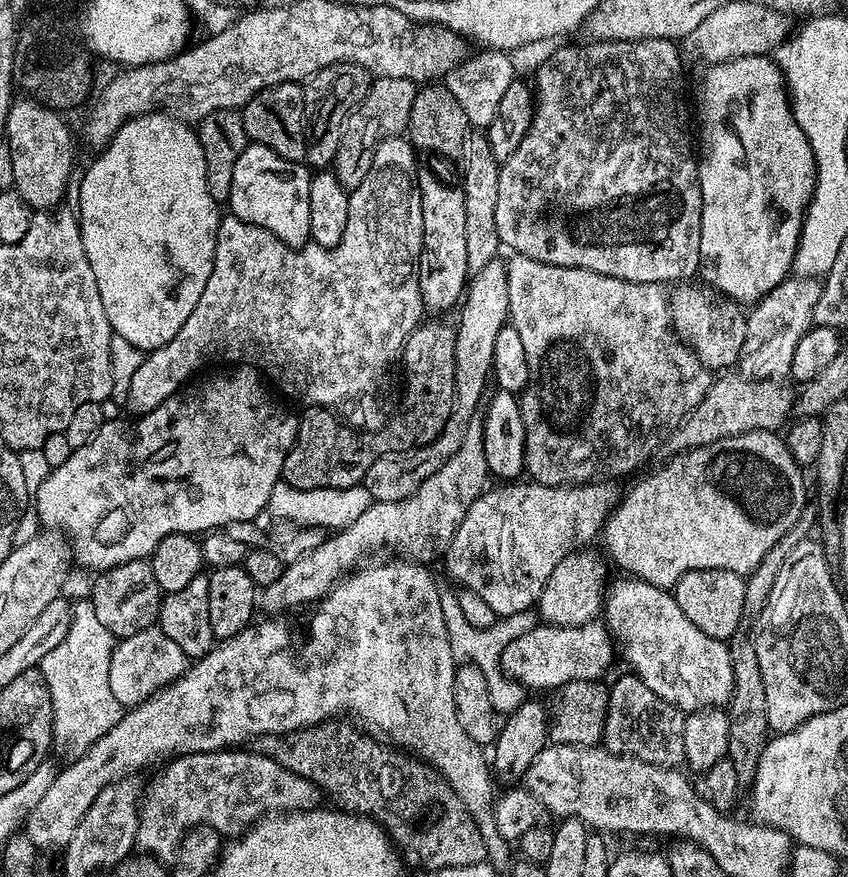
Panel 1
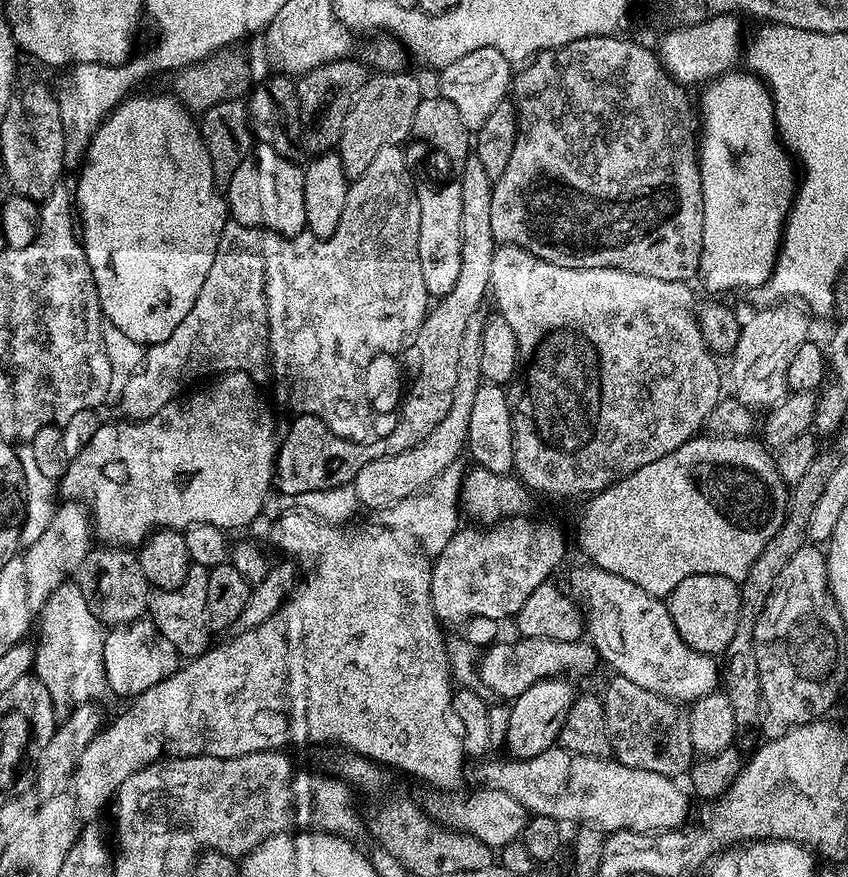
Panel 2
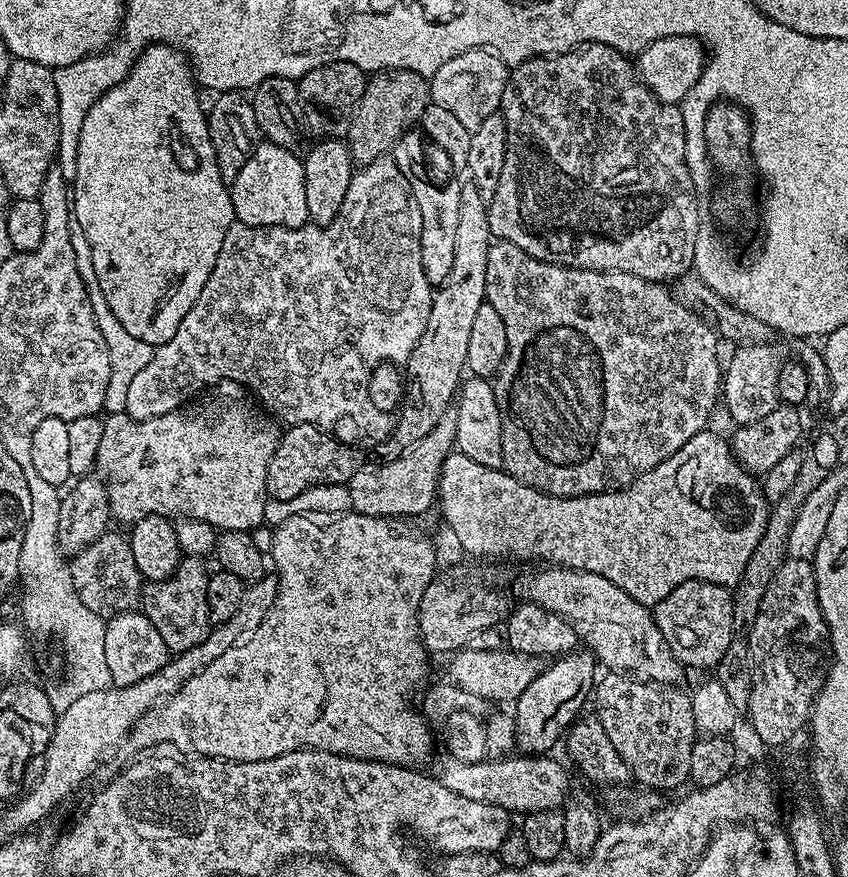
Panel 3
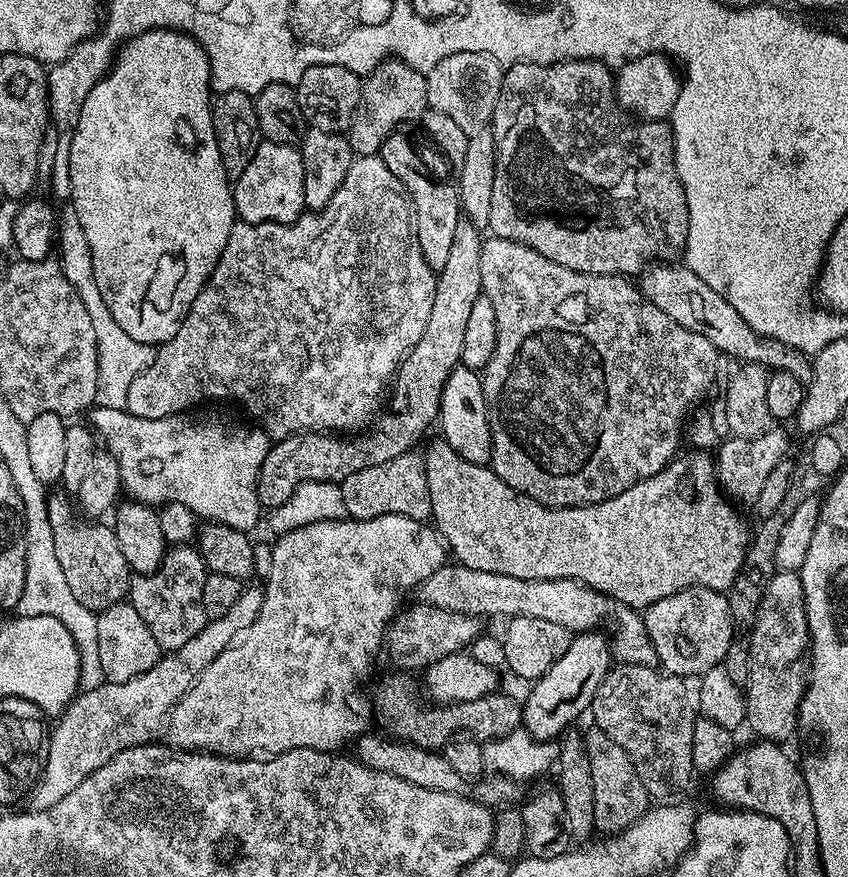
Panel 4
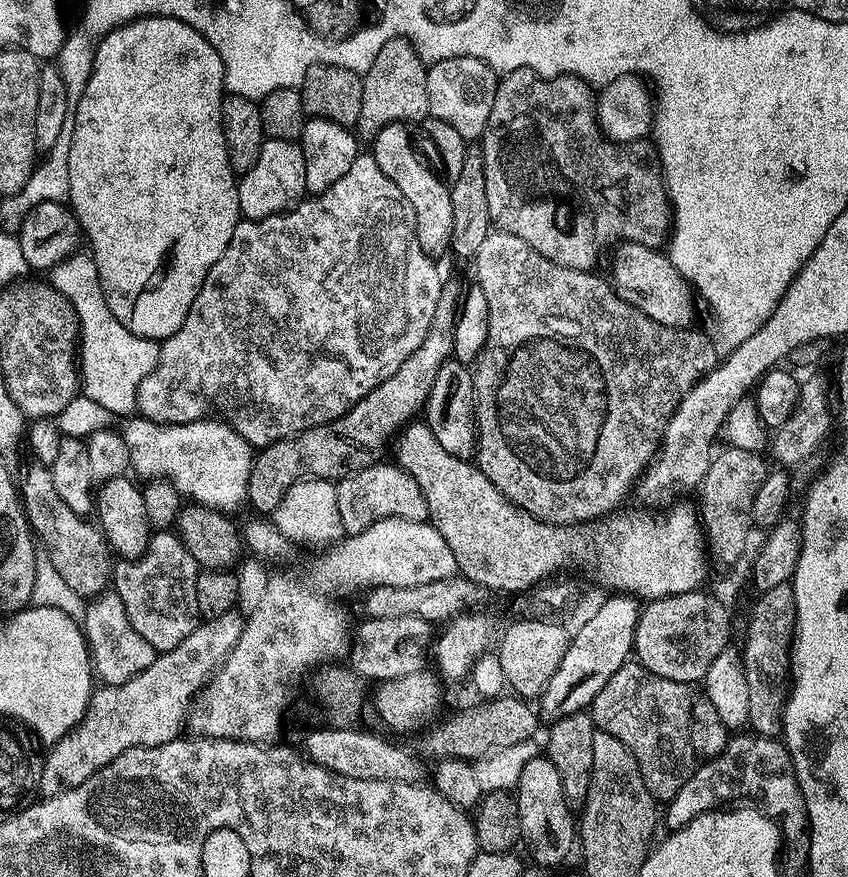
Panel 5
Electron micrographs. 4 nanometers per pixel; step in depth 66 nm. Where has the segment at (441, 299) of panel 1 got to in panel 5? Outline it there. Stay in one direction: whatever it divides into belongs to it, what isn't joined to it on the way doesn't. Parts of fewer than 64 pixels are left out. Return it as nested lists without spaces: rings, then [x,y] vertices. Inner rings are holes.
[[[403,123],[391,124],[370,141],[370,154],[382,174],[406,194],[406,202],[414,206],[414,218],[416,219],[416,233],[418,234],[418,246],[428,256],[439,258],[445,251],[449,251],[452,242],[452,227],[454,226],[454,206],[450,206],[450,187],[443,179],[439,180],[426,165],[420,161],[416,148],[412,145],[412,136],[407,132]]]

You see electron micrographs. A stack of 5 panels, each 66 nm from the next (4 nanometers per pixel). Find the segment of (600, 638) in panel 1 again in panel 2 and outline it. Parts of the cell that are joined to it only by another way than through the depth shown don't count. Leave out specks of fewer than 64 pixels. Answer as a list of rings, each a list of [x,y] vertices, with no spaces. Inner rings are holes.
[[[533,636],[531,638],[516,638],[513,644],[500,643],[496,642],[485,647],[478,663],[481,685],[484,688],[488,687],[496,696],[515,698],[522,695],[526,690],[530,690],[530,686],[534,686],[543,680],[551,680],[563,677],[565,674],[572,674],[568,672],[592,672],[595,670],[596,664],[598,665],[596,649],[592,647],[591,643],[585,642],[583,639],[574,642],[558,642],[550,638]]]

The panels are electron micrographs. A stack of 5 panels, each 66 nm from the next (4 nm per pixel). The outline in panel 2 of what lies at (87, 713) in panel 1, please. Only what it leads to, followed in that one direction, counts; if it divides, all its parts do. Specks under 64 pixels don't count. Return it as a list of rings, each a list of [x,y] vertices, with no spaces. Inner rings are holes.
[[[65,582],[50,594],[38,617],[40,644],[35,645],[34,674],[50,690],[50,698],[57,706],[75,706],[100,702],[109,695],[104,669],[105,625],[86,606],[84,591],[79,583]]]

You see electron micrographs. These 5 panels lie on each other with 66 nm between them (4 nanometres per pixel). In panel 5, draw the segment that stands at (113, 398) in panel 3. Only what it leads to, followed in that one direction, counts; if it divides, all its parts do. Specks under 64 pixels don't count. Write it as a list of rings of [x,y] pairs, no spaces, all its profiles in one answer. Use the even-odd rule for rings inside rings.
[[[74,251],[51,268],[50,276],[52,287],[71,302],[76,319],[80,321],[78,370],[83,396],[90,398],[90,402],[106,406],[113,417],[131,417],[137,411],[138,386],[142,386],[142,378],[154,370],[160,357],[160,344],[155,340],[135,336],[126,330],[126,326],[122,326],[122,322],[118,322],[118,318],[114,318],[114,314],[110,314],[110,306],[106,306],[98,278],[98,266],[87,251]]]

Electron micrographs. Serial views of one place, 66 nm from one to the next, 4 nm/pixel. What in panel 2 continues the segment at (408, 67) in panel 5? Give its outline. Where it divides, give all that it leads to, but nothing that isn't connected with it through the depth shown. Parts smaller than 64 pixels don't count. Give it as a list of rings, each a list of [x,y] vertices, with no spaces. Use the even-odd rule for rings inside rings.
[[[384,70],[376,75],[380,76],[369,75],[342,126],[338,151],[342,158],[342,168],[349,181],[366,174],[366,166],[374,162],[374,154],[378,154],[378,150],[391,144],[403,145],[412,136],[414,114],[418,111],[422,99],[419,82],[407,70]]]

